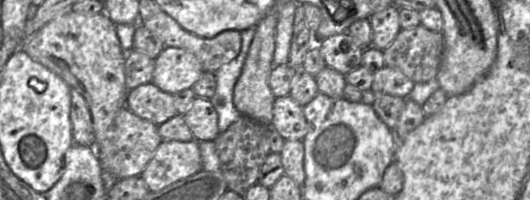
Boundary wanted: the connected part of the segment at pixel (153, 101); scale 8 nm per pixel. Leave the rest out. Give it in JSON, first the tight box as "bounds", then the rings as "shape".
{"bounds":[126,82,178,126],"shape":[[[153,82],[131,89],[126,106],[134,114],[158,126],[178,114],[173,94],[161,90]]]}

